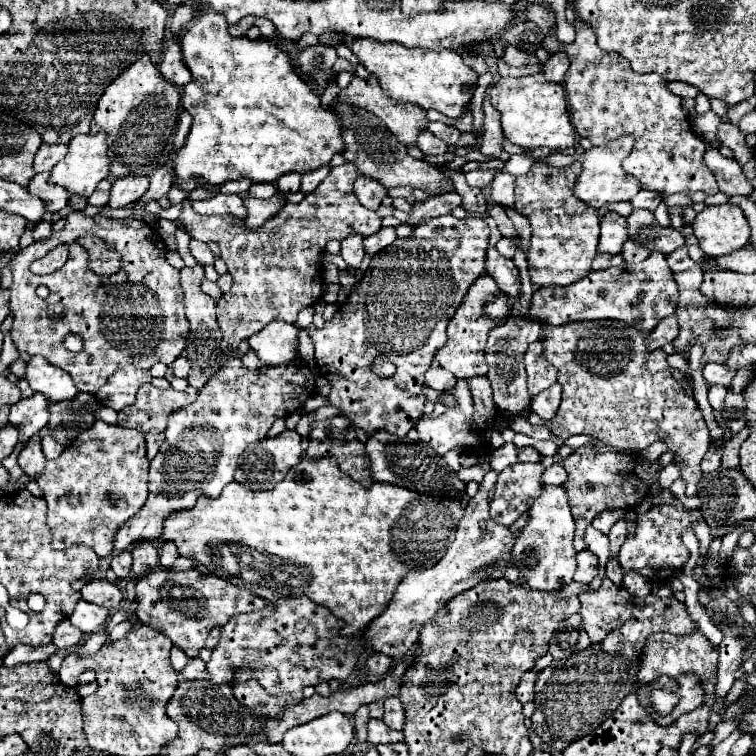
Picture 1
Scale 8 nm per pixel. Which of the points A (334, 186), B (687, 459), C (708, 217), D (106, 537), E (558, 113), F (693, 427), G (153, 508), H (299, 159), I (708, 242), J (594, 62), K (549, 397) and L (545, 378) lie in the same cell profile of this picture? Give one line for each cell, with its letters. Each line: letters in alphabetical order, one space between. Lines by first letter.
A
B F
C I
D
E
G
H
J
K
L

